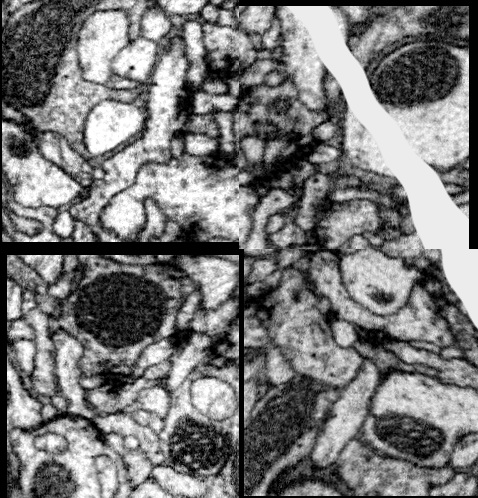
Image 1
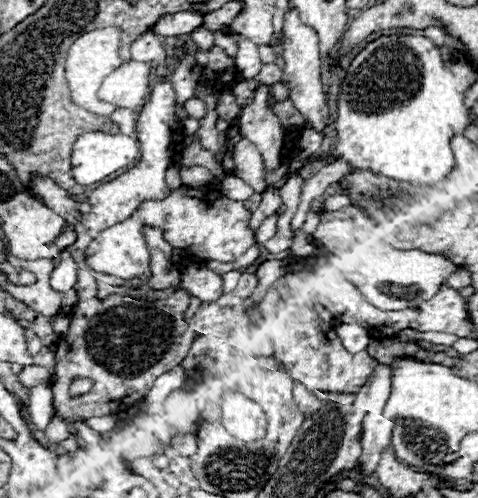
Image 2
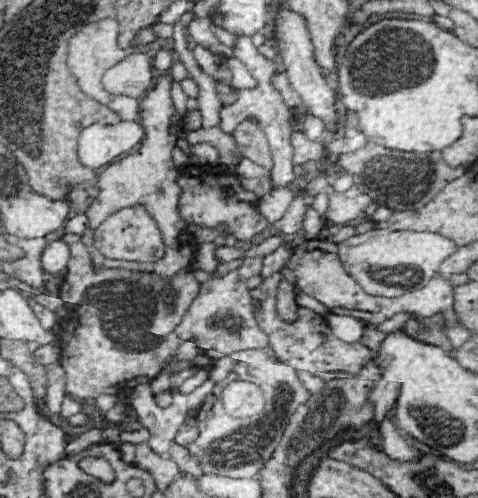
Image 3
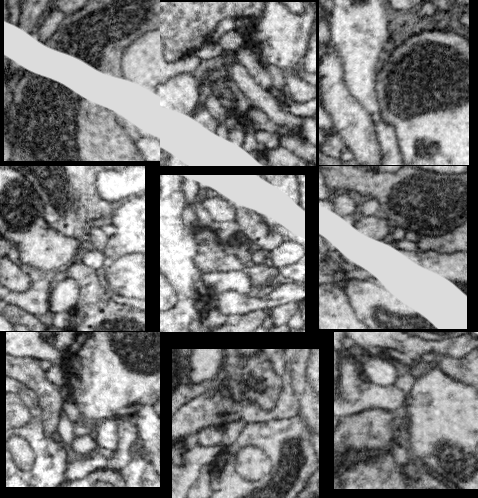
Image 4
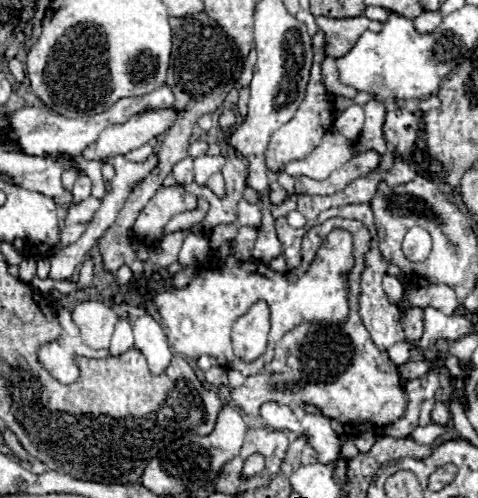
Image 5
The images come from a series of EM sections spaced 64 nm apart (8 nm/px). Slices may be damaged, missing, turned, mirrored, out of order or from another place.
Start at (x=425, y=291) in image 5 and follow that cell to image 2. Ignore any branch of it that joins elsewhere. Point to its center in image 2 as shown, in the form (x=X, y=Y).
(x=186, y=444)

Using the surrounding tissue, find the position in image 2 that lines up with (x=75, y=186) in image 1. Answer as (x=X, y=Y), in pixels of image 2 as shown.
(x=60, y=222)

